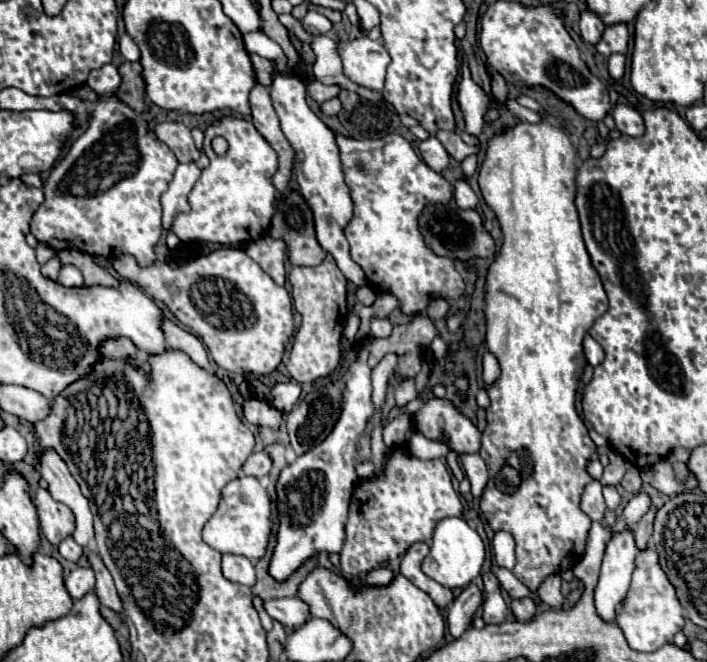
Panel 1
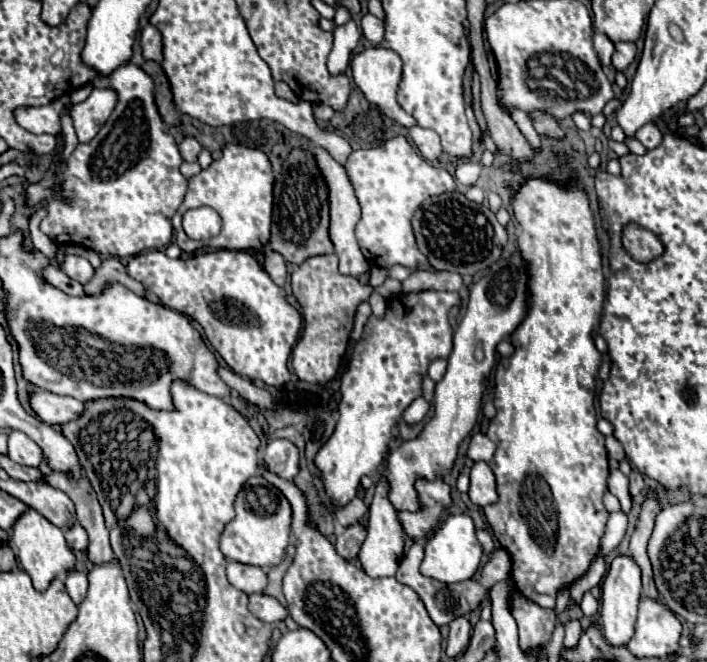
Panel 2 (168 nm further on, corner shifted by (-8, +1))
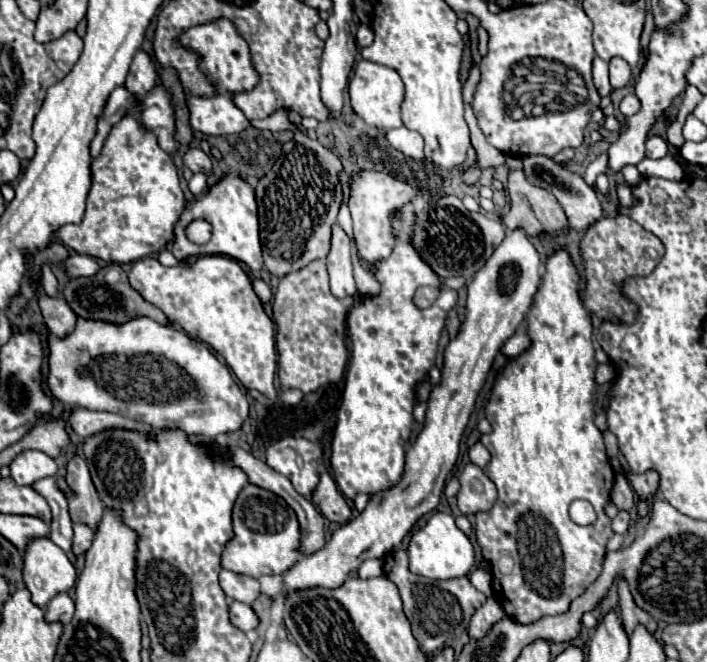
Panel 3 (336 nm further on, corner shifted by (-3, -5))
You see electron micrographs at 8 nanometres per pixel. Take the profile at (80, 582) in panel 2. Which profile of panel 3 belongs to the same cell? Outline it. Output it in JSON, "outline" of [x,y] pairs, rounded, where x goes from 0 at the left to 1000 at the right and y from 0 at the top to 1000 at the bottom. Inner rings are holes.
{"outline":[[[96,894],[79,897],[68,909],[68,915],[65,915],[65,934],[68,934],[68,940],[82,937],[88,943],[96,943],[102,937],[102,931],[105,931],[105,906],[99,903]]]}

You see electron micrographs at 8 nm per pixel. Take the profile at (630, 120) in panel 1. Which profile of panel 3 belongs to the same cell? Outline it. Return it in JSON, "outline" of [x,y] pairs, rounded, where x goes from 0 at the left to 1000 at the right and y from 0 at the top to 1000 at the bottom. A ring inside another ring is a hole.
{"outline":[[[919,205],[914,211],[914,236],[917,239],[939,239],[945,230],[945,218],[934,205]]]}

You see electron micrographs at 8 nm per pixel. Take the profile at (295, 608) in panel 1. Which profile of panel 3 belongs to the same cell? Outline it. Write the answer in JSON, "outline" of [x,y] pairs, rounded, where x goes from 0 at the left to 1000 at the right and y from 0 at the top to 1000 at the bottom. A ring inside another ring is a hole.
{"outline":[[[325,909],[325,934],[328,934],[328,943],[337,946],[342,955],[354,955],[368,943],[368,934],[356,921],[356,915],[342,909]]]}

